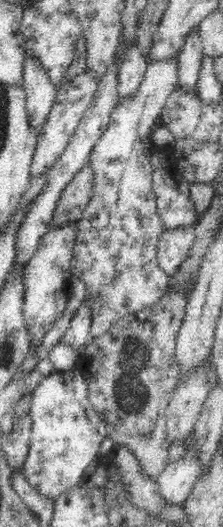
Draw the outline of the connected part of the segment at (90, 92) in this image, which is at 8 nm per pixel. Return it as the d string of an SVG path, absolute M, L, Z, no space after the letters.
M87 70L84 74L74 77L64 89L57 89L57 96L52 109L47 113L46 123L37 135L36 151L30 166L31 179L44 175L66 151L66 147L70 144L84 112L90 107L99 85L100 81L96 80L96 74L92 70Z

